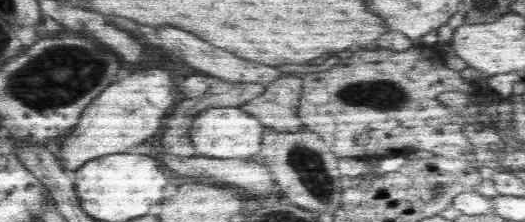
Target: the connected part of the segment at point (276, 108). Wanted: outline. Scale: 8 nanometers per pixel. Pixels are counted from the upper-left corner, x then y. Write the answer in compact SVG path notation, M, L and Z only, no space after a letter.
M282 74L273 83L264 88L260 96L254 97L240 105L249 115L255 116L263 126L279 132L304 130L298 118L298 105L303 90L302 79Z

